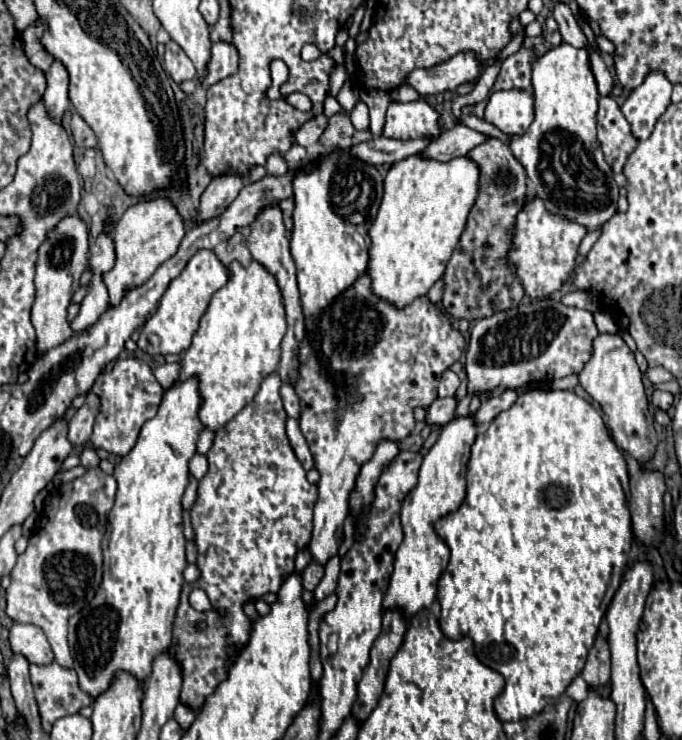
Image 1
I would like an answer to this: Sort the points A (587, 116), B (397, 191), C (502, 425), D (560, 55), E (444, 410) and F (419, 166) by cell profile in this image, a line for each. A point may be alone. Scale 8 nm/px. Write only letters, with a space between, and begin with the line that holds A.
A D
B F
C
E

